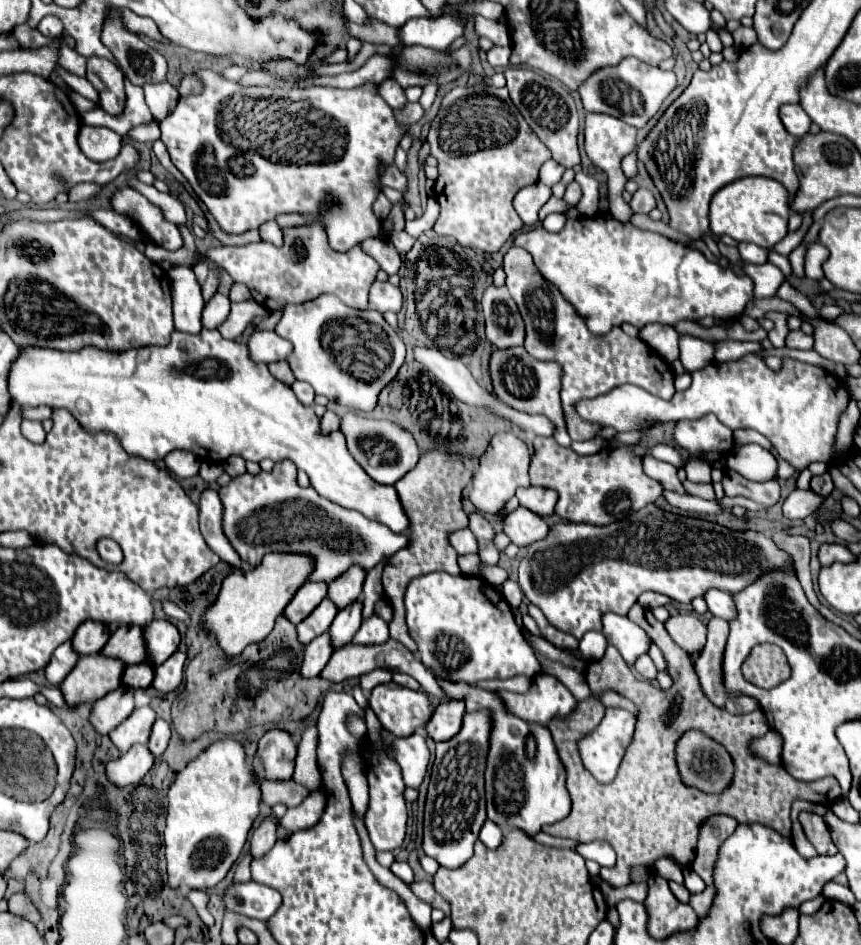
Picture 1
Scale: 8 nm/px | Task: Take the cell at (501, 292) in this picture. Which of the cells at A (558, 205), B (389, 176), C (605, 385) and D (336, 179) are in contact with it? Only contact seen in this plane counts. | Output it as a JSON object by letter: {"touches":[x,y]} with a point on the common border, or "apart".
{"A":"apart","B":"apart","C":{"touches":[519,310]},"D":"apart"}

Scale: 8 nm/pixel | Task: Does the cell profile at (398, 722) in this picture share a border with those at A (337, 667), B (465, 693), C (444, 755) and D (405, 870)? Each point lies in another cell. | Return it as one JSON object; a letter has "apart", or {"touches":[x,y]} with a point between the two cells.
{"A":{"touches":[425,693]},"B":"apart","C":"apart","D":"apart"}

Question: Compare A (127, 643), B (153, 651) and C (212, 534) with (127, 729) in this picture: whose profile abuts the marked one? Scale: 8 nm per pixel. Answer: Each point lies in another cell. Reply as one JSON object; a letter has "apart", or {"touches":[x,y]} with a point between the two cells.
{"A":"apart","B":"apart","C":"apart"}

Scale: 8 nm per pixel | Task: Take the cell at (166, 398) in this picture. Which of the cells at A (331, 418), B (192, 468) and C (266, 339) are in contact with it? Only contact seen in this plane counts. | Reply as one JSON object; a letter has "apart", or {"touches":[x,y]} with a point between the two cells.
{"A":{"touches":[328,430]},"B":{"touches":[185,450]},"C":{"touches":[252,358]}}

